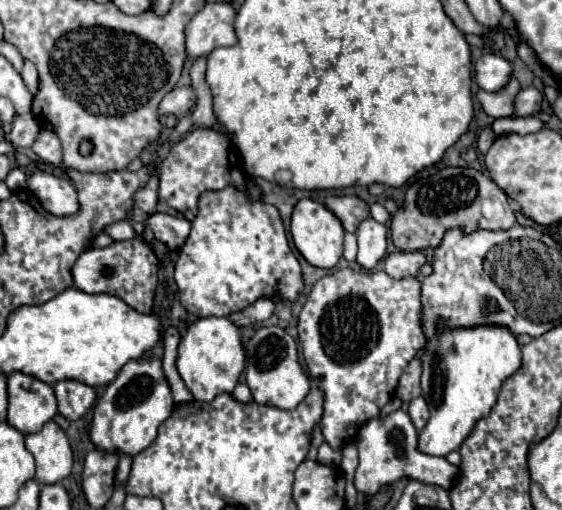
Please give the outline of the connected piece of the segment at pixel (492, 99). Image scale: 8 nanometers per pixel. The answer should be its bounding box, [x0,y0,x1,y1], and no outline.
[476,76,520,118]

